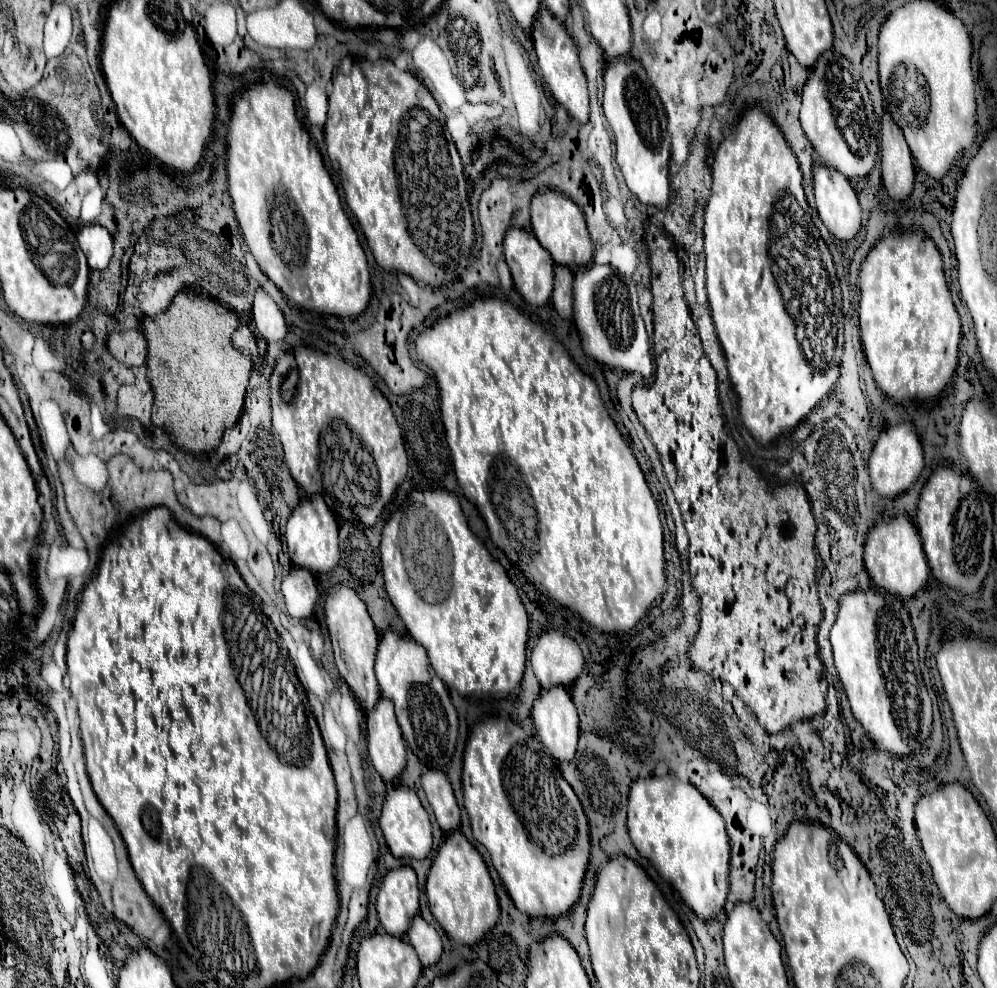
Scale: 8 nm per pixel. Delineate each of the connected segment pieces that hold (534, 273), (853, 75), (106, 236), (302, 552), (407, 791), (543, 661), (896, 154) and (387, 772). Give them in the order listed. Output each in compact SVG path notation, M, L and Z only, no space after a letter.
M509 228L505 234L505 258L515 282L515 288L523 294L523 298L531 306L543 306L553 290L553 268L555 262L549 256L549 252L539 244L533 232L521 230L521 228Z
M835 50L825 52L809 72L803 88L801 126L823 164L833 166L849 180L863 178L871 172L877 158L877 114L873 112L871 96L859 70Z
M83 226L77 234L79 248L85 252L93 270L105 270L113 256L113 238L103 226Z
M303 496L297 504L297 508L291 510L291 516L287 520L285 538L289 546L289 556L295 566L309 568L311 572L329 572L339 562L339 538L337 538L337 522L333 512L327 508L325 500L321 496Z
M391 784L381 808L381 832L395 858L425 858L431 852L431 822L415 790L403 784Z
M543 630L537 636L537 642L535 642L533 652L531 652L531 666L533 666L533 672L539 678L543 688L551 688L555 684L569 686L581 674L583 664L585 662L583 662L581 648L579 648L579 644L571 636L565 636L565 634L557 632L557 630Z
M885 110L881 118L881 170L883 184L895 200L903 200L913 190L915 166L905 136L893 116Z
M379 698L375 708L367 712L367 748L381 778L387 784L395 782L405 768L405 740L389 698Z

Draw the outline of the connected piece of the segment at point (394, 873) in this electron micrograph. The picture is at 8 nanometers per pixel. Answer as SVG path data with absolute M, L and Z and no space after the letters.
M399 866L387 872L377 894L377 914L381 926L391 936L405 936L411 918L419 910L417 876L411 866Z

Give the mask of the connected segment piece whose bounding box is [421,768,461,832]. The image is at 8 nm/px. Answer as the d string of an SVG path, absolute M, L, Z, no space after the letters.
M429 768L421 776L421 786L427 794L427 800L435 812L435 818L443 832L453 832L459 828L459 806L453 794L453 788L443 770Z

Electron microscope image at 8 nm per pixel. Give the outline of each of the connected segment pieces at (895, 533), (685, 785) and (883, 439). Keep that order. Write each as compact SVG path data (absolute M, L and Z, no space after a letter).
M907 516L881 518L873 524L865 542L865 568L879 588L893 592L895 596L909 598L927 584L929 564L923 552L921 536Z
M649 776L639 778L629 790L629 818L627 818L631 842L635 848L653 862L657 872L681 892L685 904L703 920L711 920L725 906L727 900L727 870L729 870L729 838L721 814L709 804L709 800L691 784L677 776Z
M901 422L895 426L887 426L879 440L875 442L875 448L869 458L869 474L873 490L877 490L881 496L895 498L897 494L911 488L911 484L917 480L917 476L923 470L923 448L917 436L917 428L913 422Z

